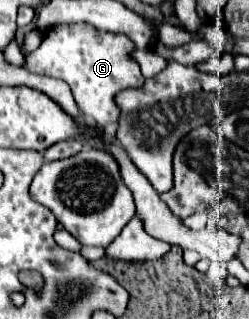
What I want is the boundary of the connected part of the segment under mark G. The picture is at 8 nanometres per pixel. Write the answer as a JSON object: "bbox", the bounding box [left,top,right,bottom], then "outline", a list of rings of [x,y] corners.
{"bbox":[25,23,145,135],"outline":[[[87,23],[57,25],[49,29],[41,45],[25,57],[25,67],[33,73],[63,79],[71,87],[71,93],[83,115],[87,119],[93,119],[105,135],[113,135],[119,117],[119,109],[113,103],[115,93],[129,87],[141,87],[145,81],[139,65],[129,59],[129,53],[133,49],[135,45],[125,35],[97,31]]]}

